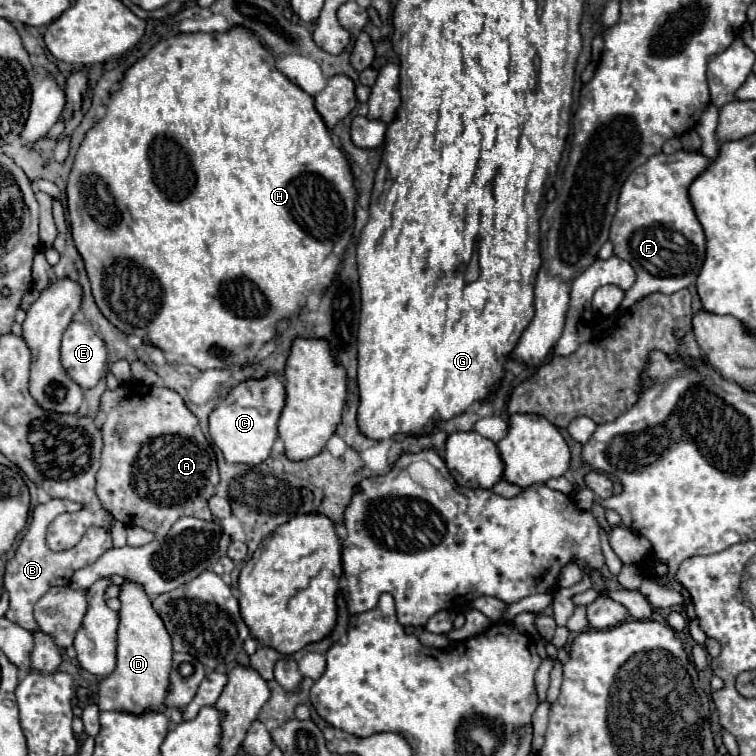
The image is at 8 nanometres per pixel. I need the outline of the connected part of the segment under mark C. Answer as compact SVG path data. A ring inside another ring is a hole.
M269 374L261 380L249 378L229 390L225 400L209 416L209 434L221 448L227 462L261 464L269 458L273 442L277 438L277 422L285 404L285 386L277 374Z

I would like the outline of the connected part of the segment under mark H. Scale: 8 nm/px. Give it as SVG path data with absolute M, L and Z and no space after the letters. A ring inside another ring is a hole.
M233 26L229 32L225 34L213 34L213 32L189 32L189 34L177 34L171 36L167 40L157 42L141 60L137 60L123 76L121 80L121 88L115 90L109 98L107 104L107 114L85 134L77 154L75 154L75 162L73 162L73 170L69 174L67 180L67 210L69 210L69 224L71 224L71 234L73 234L73 242L77 252L81 254L83 262L85 262L85 270L91 282L91 292L95 298L97 308L101 310L101 314L115 324L121 332L125 334L135 334L139 336L145 344L159 348L167 362L179 362L179 364L191 364L199 370L209 370L209 368L227 368L227 366L245 366L249 364L257 350L275 338L275 322L279 320L287 320L299 306L305 306L307 296L315 290L315 292L325 292L331 284L331 280L335 278L335 270L337 270L337 262L333 258L329 258L329 254L333 252L333 244L335 240L345 234L349 228L353 228L353 220L355 220L355 204L357 204L357 192L353 186L353 174L349 170L349 162L345 158L345 154L335 148L331 134L323 122L323 118L317 114L315 106L313 106L313 98L303 92L297 84L293 84L277 66L275 66L275 56L263 46L263 42L249 32L245 26Z

